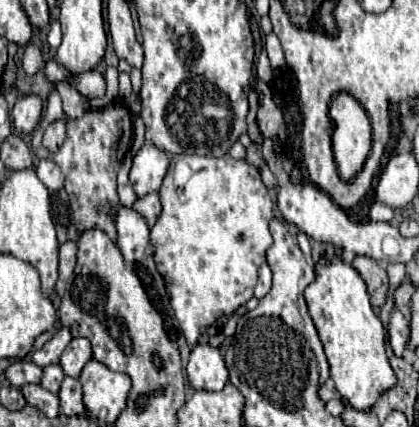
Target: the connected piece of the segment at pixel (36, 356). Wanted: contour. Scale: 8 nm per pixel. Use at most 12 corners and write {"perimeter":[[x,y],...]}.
{"perimeter":[[61,328],[53,340],[35,350],[31,360],[45,368],[57,364],[71,342],[71,332]]}

